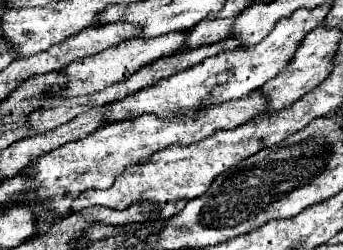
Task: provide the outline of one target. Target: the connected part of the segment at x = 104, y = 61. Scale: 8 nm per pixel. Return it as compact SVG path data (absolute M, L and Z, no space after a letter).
M174 31L170 35L160 35L154 39L128 39L126 43L118 43L116 47L110 47L108 51L100 51L98 55L90 55L86 59L76 59L70 63L70 67L62 69L62 75L66 75L66 91L54 91L54 97L80 97L80 95L92 95L96 91L102 91L104 87L128 79L134 71L140 67L176 53L184 45L184 31Z

